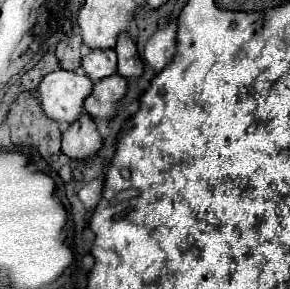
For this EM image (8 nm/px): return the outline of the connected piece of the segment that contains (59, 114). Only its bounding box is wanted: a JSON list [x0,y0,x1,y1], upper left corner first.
[41,69,93,125]

